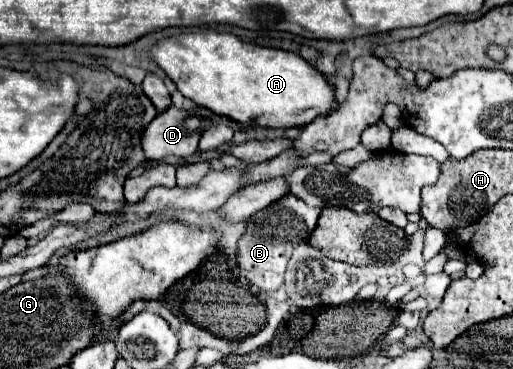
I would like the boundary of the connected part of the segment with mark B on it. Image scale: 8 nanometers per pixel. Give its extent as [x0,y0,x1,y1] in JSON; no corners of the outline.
[236,194,322,292]

